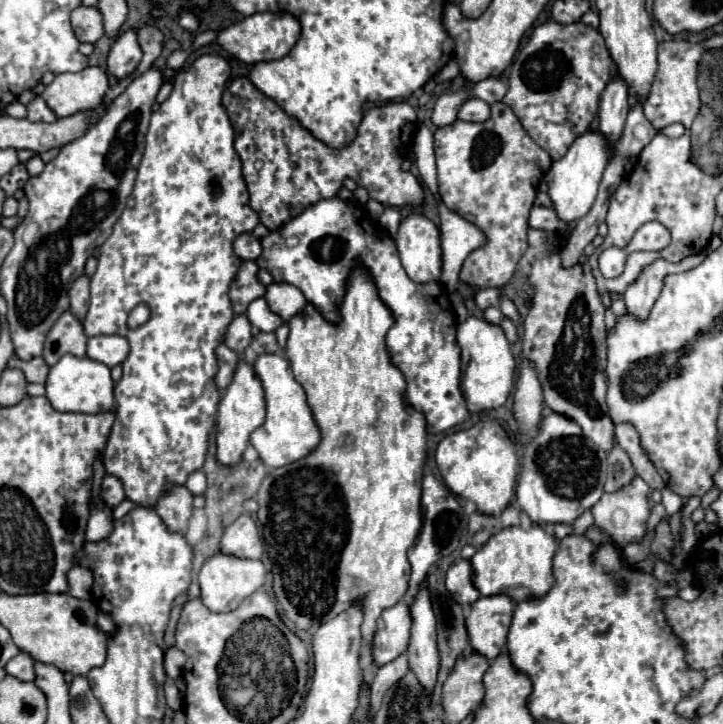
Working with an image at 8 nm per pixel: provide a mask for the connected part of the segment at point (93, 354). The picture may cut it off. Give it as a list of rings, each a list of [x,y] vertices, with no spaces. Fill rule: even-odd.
[[[98,335],[88,339],[86,355],[94,361],[100,361],[108,367],[120,365],[130,351],[130,343],[126,337],[120,335]]]

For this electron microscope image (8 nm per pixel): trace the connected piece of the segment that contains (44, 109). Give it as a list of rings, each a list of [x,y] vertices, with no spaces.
[[[40,95],[32,103],[28,103],[26,109],[28,109],[28,121],[46,121],[46,123],[52,123],[56,119],[52,109],[46,105],[46,101]]]

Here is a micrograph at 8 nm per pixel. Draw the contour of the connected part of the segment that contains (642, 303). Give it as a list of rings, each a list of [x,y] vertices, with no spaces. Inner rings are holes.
[[[700,253],[694,257],[686,257],[678,263],[668,263],[664,259],[656,259],[648,269],[644,269],[644,273],[638,277],[638,281],[626,289],[626,293],[624,293],[626,311],[644,321],[648,317],[652,305],[660,297],[660,291],[664,287],[664,277],[670,273],[684,273],[688,269],[694,269],[696,265],[700,265],[704,261],[704,257],[706,257],[706,253]]]

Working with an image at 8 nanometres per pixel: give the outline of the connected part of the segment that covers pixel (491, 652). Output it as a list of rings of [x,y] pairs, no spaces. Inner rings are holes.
[[[506,595],[480,597],[466,617],[466,631],[476,653],[494,661],[506,647],[514,603]]]

